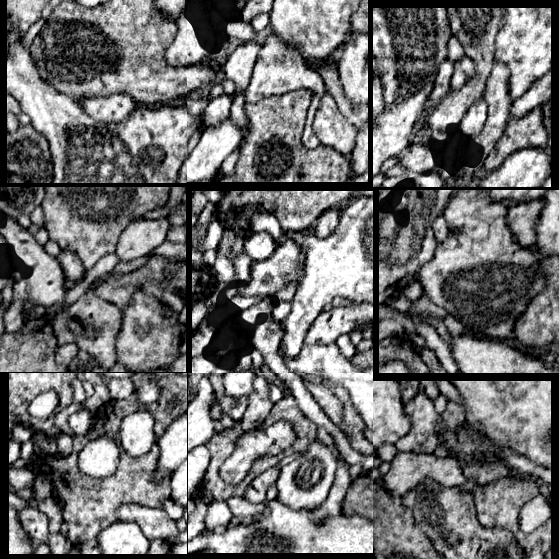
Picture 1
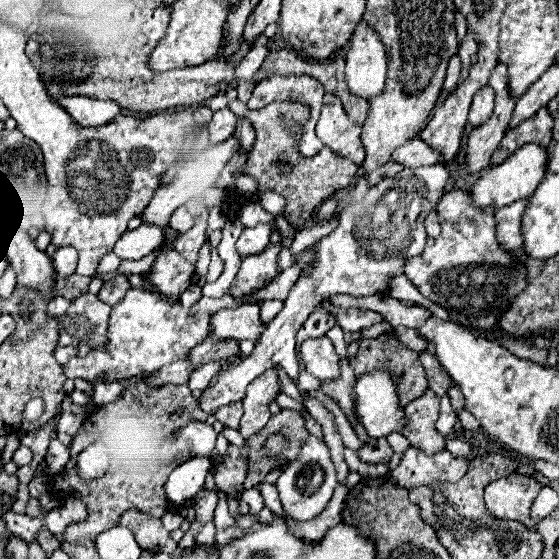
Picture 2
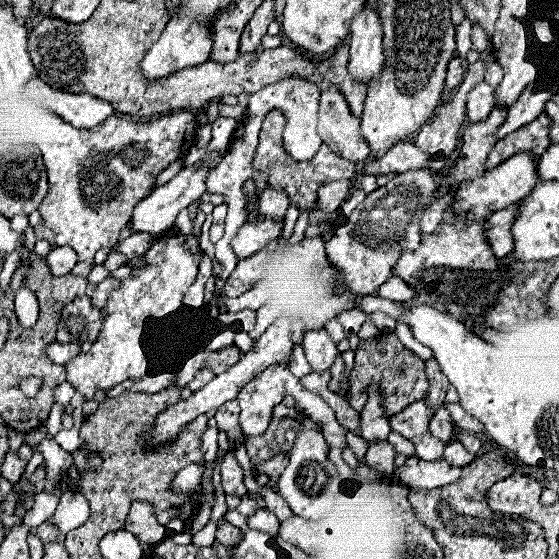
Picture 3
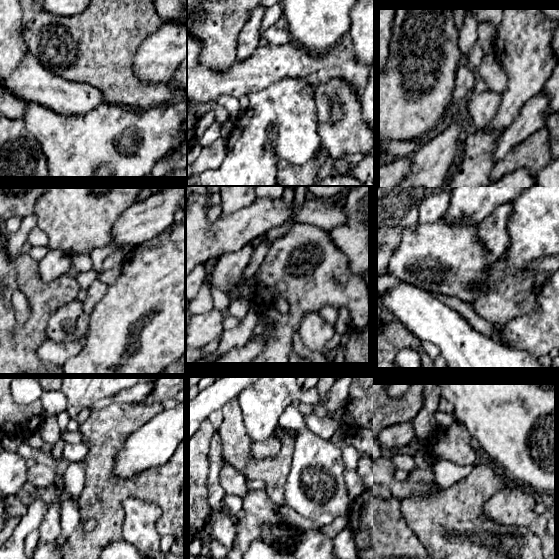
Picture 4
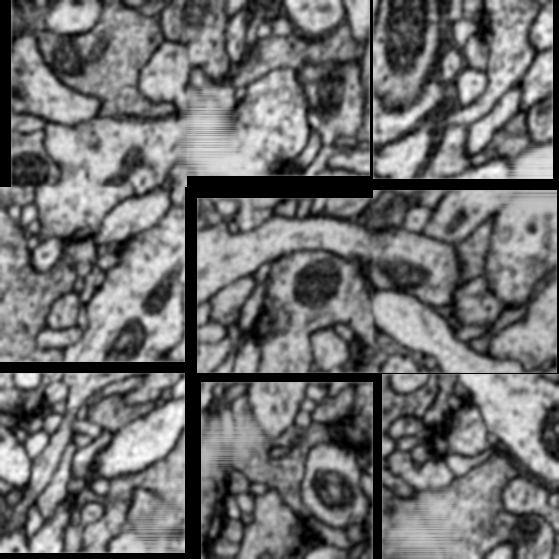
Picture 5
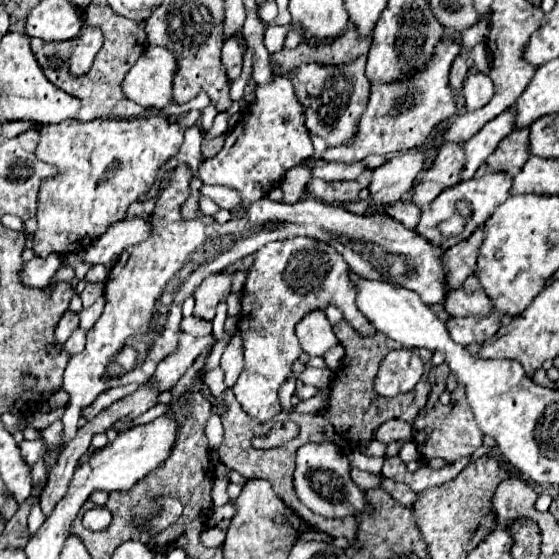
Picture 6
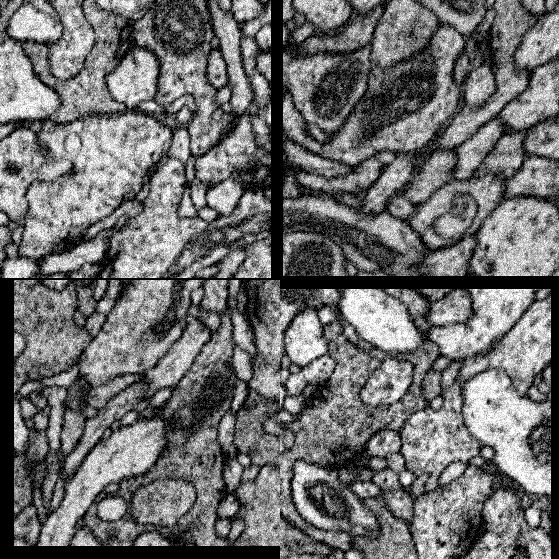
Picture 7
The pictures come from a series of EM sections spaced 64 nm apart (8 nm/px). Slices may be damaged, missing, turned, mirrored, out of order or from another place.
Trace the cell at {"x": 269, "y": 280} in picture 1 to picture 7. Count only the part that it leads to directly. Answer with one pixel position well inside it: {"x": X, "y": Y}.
{"x": 216, "y": 288}

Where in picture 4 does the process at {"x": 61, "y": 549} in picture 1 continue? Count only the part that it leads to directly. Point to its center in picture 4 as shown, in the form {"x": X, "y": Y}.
{"x": 50, "y": 531}

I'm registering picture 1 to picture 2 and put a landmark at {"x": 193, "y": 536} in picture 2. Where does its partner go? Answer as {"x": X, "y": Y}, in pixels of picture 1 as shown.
{"x": 194, "y": 530}

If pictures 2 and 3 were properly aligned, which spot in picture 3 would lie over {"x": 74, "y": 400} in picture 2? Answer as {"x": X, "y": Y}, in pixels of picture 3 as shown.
{"x": 74, "y": 400}

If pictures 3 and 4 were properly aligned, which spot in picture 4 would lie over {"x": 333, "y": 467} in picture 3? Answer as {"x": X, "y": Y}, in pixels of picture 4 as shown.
{"x": 336, "y": 472}

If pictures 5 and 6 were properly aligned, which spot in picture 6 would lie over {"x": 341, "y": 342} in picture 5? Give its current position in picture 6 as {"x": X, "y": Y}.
{"x": 331, "y": 330}

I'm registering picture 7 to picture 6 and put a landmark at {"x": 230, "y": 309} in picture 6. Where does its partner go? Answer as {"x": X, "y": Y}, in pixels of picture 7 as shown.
{"x": 244, "y": 296}

